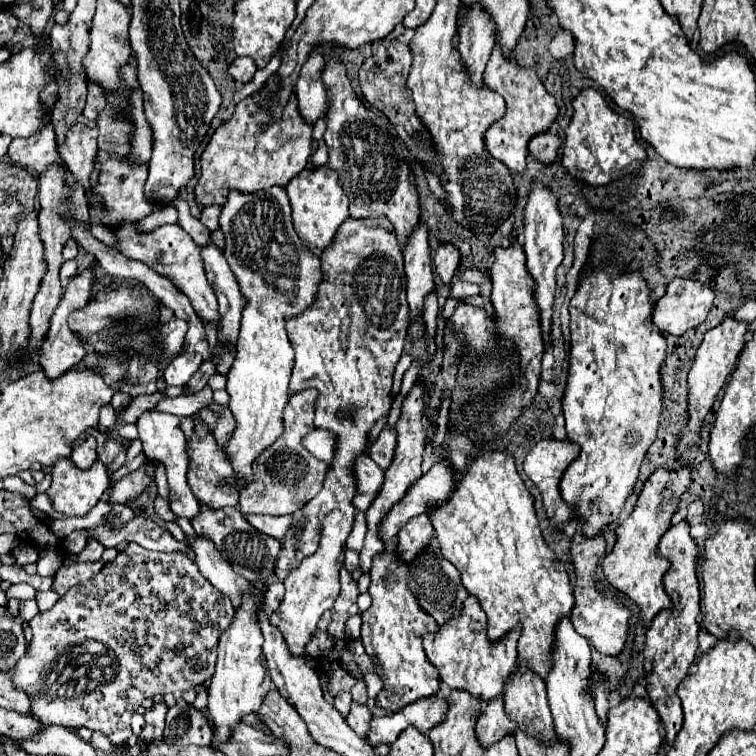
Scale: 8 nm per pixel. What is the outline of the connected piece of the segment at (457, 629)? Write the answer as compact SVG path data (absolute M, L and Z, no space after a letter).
M469 596L463 604L461 616L455 620L445 622L437 634L423 636L423 648L427 660L439 670L441 682L447 684L451 690L465 690L471 696L489 702L503 694L503 686L511 678L517 660L517 638L519 632L513 630L511 634L503 636L499 642L489 642L487 638L487 618L481 610L475 596Z

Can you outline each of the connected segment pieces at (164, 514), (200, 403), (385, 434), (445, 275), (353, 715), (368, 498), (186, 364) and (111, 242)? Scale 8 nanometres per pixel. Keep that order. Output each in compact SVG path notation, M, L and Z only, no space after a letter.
M160 495L157 496L154 502L155 512L165 522L176 520L175 514L170 510L169 503L164 500Z
M206 385L201 392L197 394L185 394L185 396L177 396L177 398L163 398L155 410L167 412L183 418L183 416L195 416L199 414L203 408L207 408L213 402L213 390Z
M387 424L387 426L381 430L379 438L373 442L373 446L369 448L369 456L371 456L383 470L387 470L387 466L391 464L391 460L393 460L393 456L395 456L395 444L397 444L397 434L395 434L395 430Z
M441 244L435 252L435 258L433 258L433 264L435 264L435 272L439 274L441 282L443 284L451 284L453 282L453 276L459 268L459 250L453 246L453 244Z
M351 702L351 710L345 716L345 722L353 728L353 732L361 738L365 738L367 730L369 730L369 722L371 722L371 712L367 706L359 706L357 702Z
M361 454L355 460L355 484L357 484L357 494L359 494L353 498L355 508L365 512L371 506L371 502L379 494L383 476L385 476L385 472L375 462L371 462L371 458L367 454Z
M197 352L177 354L169 362L169 366L163 370L163 378L165 378L167 386L185 386L189 382L189 378L197 372L201 362L203 362L203 358Z
M91 222L91 234L93 234L97 240L101 240L103 244L111 246L111 248L115 248L115 244L117 244L115 236L113 236L105 226L101 226L101 224L97 224L97 222Z

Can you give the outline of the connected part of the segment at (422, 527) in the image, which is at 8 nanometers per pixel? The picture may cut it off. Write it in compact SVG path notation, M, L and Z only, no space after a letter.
M427 514L411 518L397 534L397 558L409 564L423 550L423 546L427 546L431 536L433 526Z

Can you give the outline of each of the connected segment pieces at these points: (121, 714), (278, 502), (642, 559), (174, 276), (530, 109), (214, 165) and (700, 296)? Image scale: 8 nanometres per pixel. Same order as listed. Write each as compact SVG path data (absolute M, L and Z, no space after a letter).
M129 544L125 550L121 550L117 554L117 558L109 564L103 566L103 570L99 574L95 574L95 578L87 580L85 584L79 586L71 586L71 590L67 590L65 596L61 596L57 600L57 604L51 610L39 612L31 622L31 630L33 630L33 640L29 642L29 652L17 662L15 674L13 674L13 682L17 686L21 686L33 700L33 714L39 718L41 724L59 724L71 730L79 730L79 728L89 728L89 730L99 730L103 732L113 744L123 746L127 742L127 738L133 734L131 732L131 716L137 712L137 708L141 706L141 702L145 698L153 698L155 694L165 694L171 688L171 682L181 682L187 680L189 684L203 684L207 678L211 678L213 670L215 670L215 658L217 658L217 642L219 642L219 634L231 624L235 614L235 608L231 604L231 600L215 590L215 586L211 586L211 582L207 582L197 566L191 562L191 558L183 552L151 552L147 548L141 548L139 544Z
M303 390L289 398L289 404L285 408L283 420L285 420L285 432L281 434L279 442L271 444L253 464L255 482L247 486L239 494L239 510L241 514L271 514L271 516L285 516L293 514L295 510L303 508L311 498L319 494L323 488L323 480L327 474L327 464L307 454L301 440L303 434L315 428L313 424L313 404L315 404L317 392L315 390Z
M665 468L655 470L647 478L633 512L615 528L617 542L601 564L603 566L601 580L607 582L609 588L617 590L619 594L633 600L639 606L639 610L643 614L641 616L643 628L649 628L653 616L659 610L671 608L671 600L669 600L667 592L663 590L663 574L667 572L669 562L663 560L661 556L657 556L655 548L657 548L661 536L665 534L665 530L671 526L671 516L677 510L681 494L687 490L687 486L691 482L689 476L691 476L691 470L687 470L687 468L683 468L679 474L667 472Z
M123 224L117 230L111 230L119 240L119 252L127 258L145 262L149 268L153 268L157 274L167 276L193 304L195 312L217 326L219 312L217 312L217 298L205 278L205 268L201 260L201 248L191 240L191 236L179 226L179 224L167 224L159 226L149 234L139 234L137 224Z
M499 46L493 48L493 54L491 54L489 64L485 68L485 74L483 74L483 82L485 82L487 88L501 94L507 102L507 114L499 122L489 126L489 130L485 134L487 150L499 162L507 164L509 170L523 172L529 140L537 134L547 132L551 128L551 124L555 122L555 118L557 118L559 110L557 110L557 104L555 104L555 98L545 90L545 86L541 84L541 80L535 74L535 70L519 68L517 64L513 64L509 58L505 58L501 54Z
M273 74L269 78L269 82L259 90L255 92L253 96L241 100L237 106L235 106L235 112L233 116L223 122L215 134L211 136L207 148L203 150L201 154L201 178L195 186L195 202L199 206L211 206L211 204L217 204L217 206L223 206L225 200L227 200L227 194L231 190L239 190L239 192L259 192L259 190L267 190L271 186L287 186L287 182L291 178L295 178L297 174L303 172L305 164L307 164L307 158L311 156L311 132L313 128L305 124L305 120L301 118L299 114L299 108L297 108L297 96L293 94L289 104L283 108L283 118L281 122L271 122L269 126L265 126L265 120L267 120L267 100L279 90L279 84L277 84L277 76Z
M673 278L653 310L653 324L673 336L699 326L713 306L713 290L699 280Z

